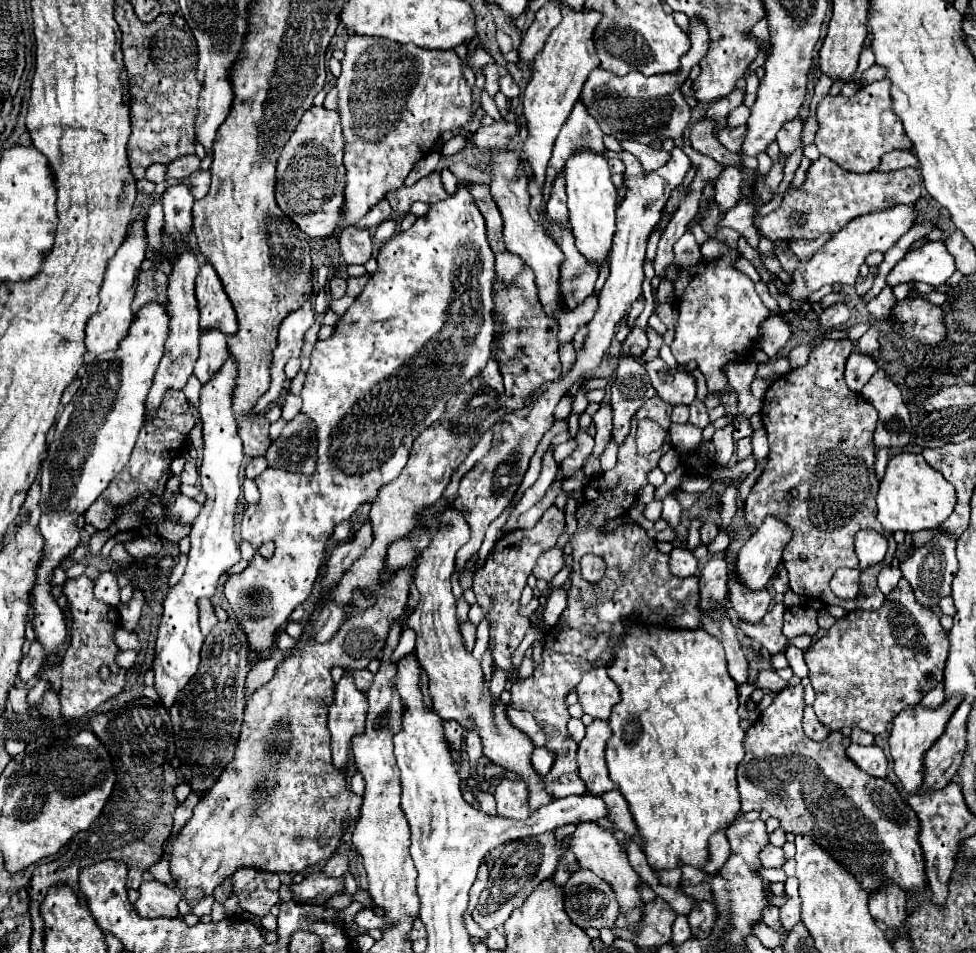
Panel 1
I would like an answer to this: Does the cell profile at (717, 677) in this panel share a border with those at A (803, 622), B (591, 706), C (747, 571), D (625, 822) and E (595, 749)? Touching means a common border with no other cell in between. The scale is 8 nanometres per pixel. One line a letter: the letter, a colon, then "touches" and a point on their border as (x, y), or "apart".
A: apart
B: touches (619, 691)
C: apart
D: touches (629, 809)
E: touches (605, 757)

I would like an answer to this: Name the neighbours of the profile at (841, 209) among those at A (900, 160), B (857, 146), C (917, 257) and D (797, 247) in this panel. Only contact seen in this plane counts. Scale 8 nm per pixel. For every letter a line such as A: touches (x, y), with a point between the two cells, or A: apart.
A: touches (897, 169)
B: touches (845, 168)
C: apart
D: touches (810, 239)

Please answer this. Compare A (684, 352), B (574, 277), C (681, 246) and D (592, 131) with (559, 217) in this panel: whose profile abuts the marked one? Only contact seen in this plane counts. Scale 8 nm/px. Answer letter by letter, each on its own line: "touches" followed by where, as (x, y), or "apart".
A: apart
B: touches (557, 225)
C: apart
D: touches (552, 186)

